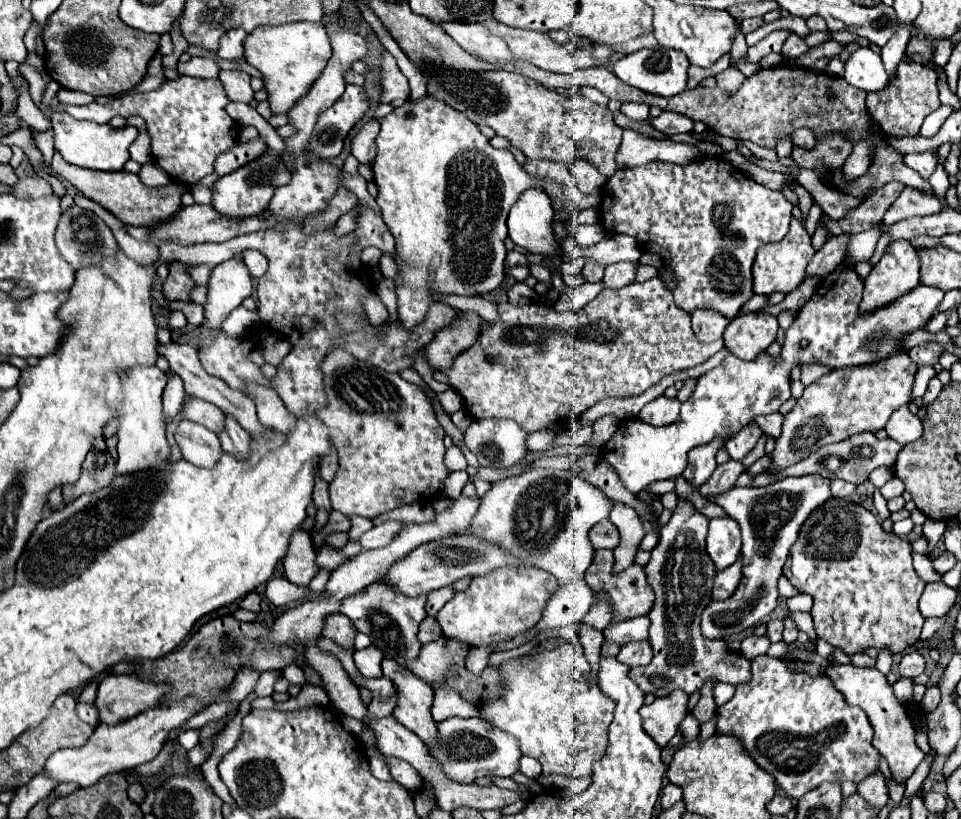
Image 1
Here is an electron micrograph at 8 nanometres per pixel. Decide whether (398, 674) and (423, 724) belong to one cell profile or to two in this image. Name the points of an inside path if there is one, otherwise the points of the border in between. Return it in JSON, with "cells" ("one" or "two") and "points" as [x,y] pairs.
{"cells":"one","points":[[420,711]]}

